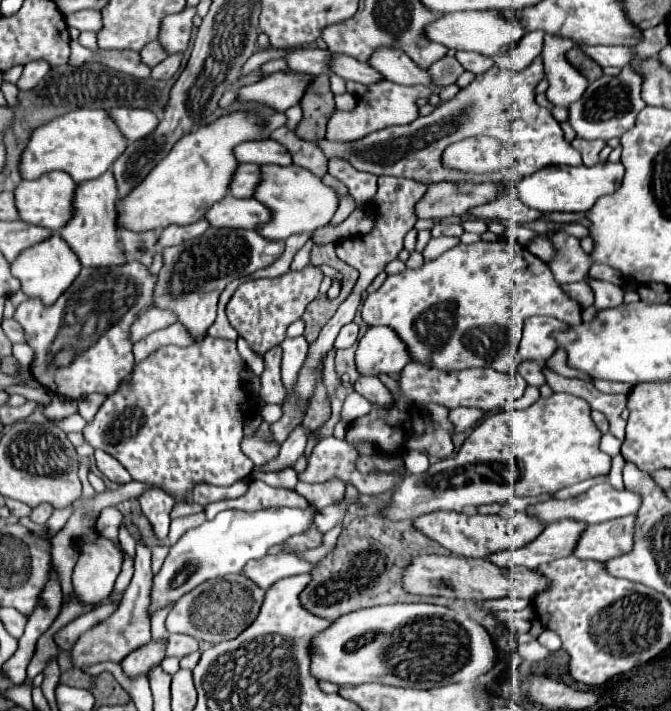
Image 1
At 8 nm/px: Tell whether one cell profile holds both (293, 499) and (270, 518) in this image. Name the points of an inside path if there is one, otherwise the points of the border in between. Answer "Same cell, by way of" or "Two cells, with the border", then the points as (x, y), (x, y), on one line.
Two cells, with the border (205, 519), (213, 520), (221, 511), (227, 509), (240, 509), (241, 511), (253, 512), (258, 511), (262, 508), (305, 508), (308, 505), (308, 503)

